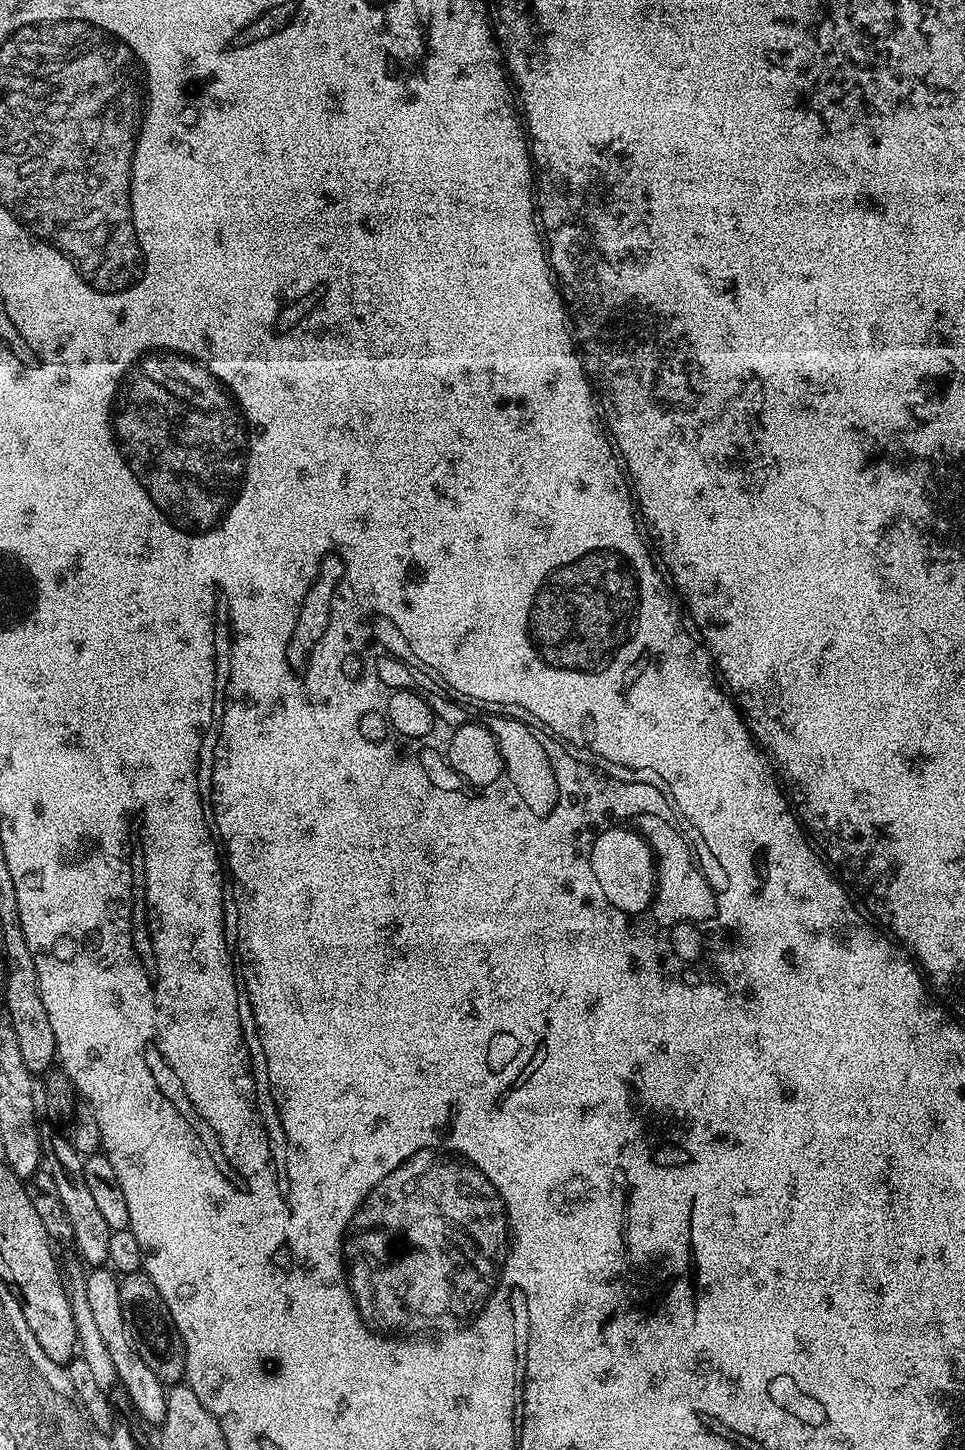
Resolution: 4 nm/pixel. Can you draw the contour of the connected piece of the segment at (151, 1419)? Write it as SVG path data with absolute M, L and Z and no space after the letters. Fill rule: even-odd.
M96 1266L89 1272L92 1273L83 1277L86 1286L86 1299L90 1301L90 1311L92 1311L98 1330L102 1333L102 1338L106 1338L106 1347L109 1348L110 1358L114 1361L116 1379L122 1388L124 1384L124 1392L128 1395L133 1410L146 1423L159 1426L166 1418L168 1388L162 1382L158 1382L157 1376L150 1370L150 1366L146 1366L146 1362L142 1362L138 1350L134 1350L134 1346L130 1342L128 1331L122 1322L122 1298L118 1298L120 1281L117 1273L108 1266Z

